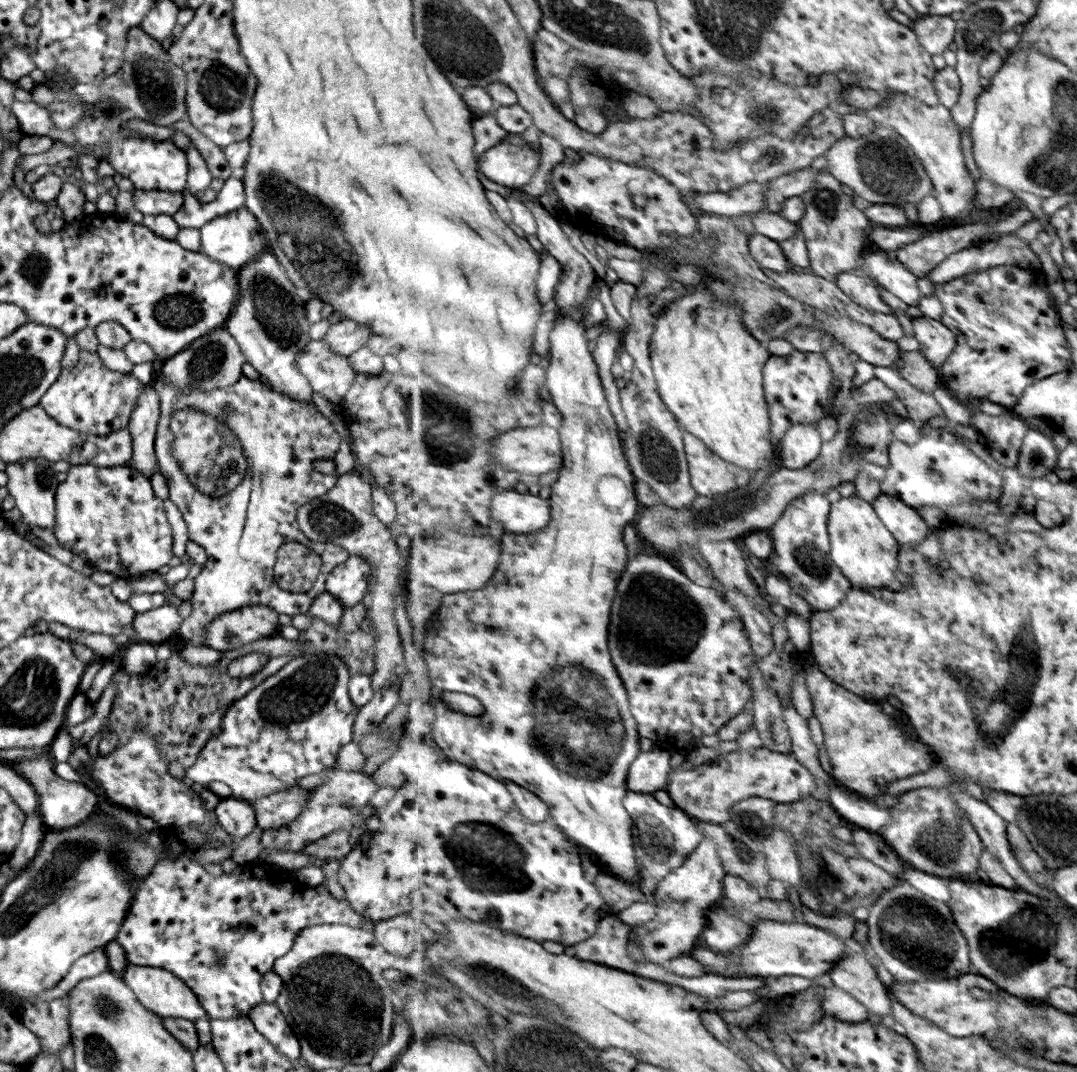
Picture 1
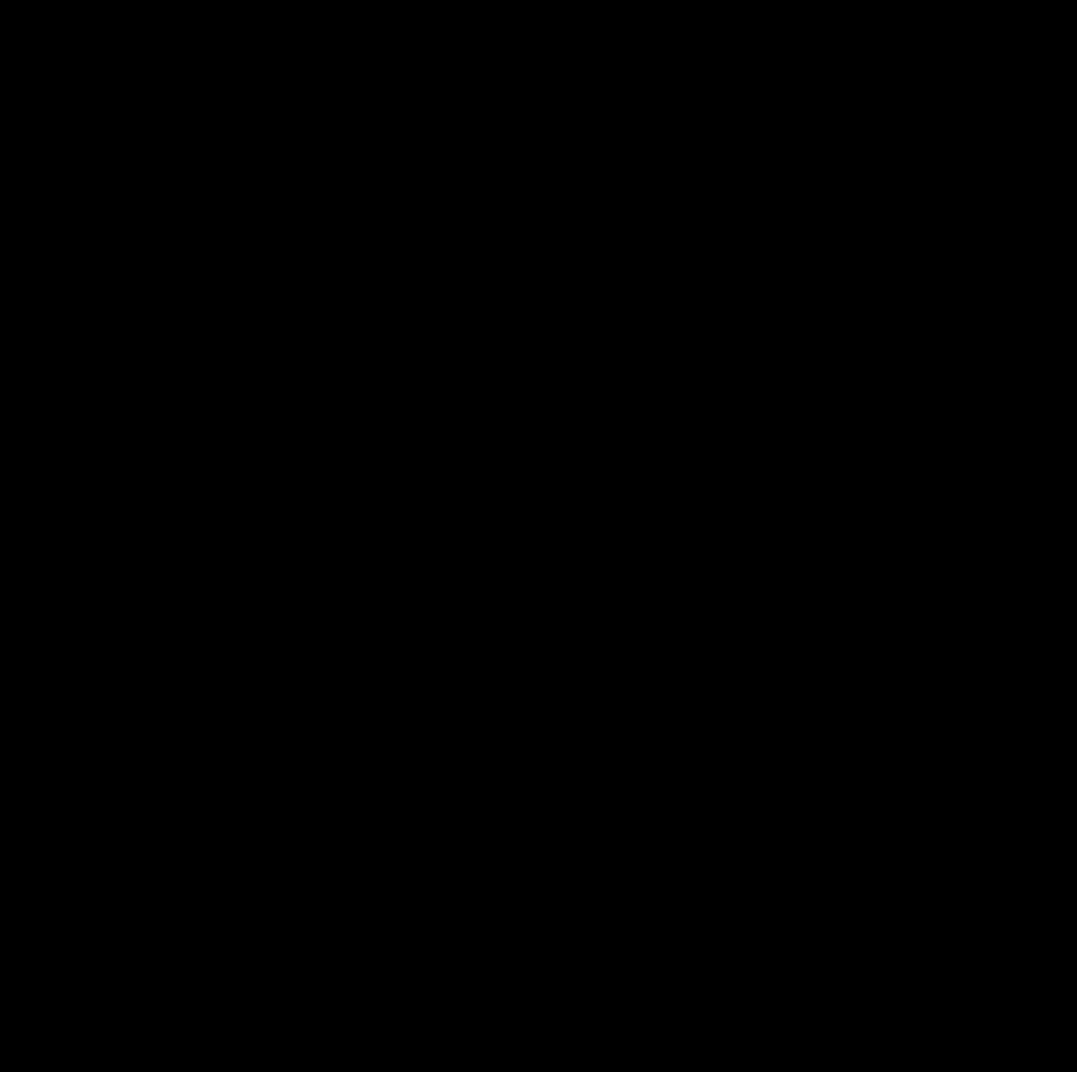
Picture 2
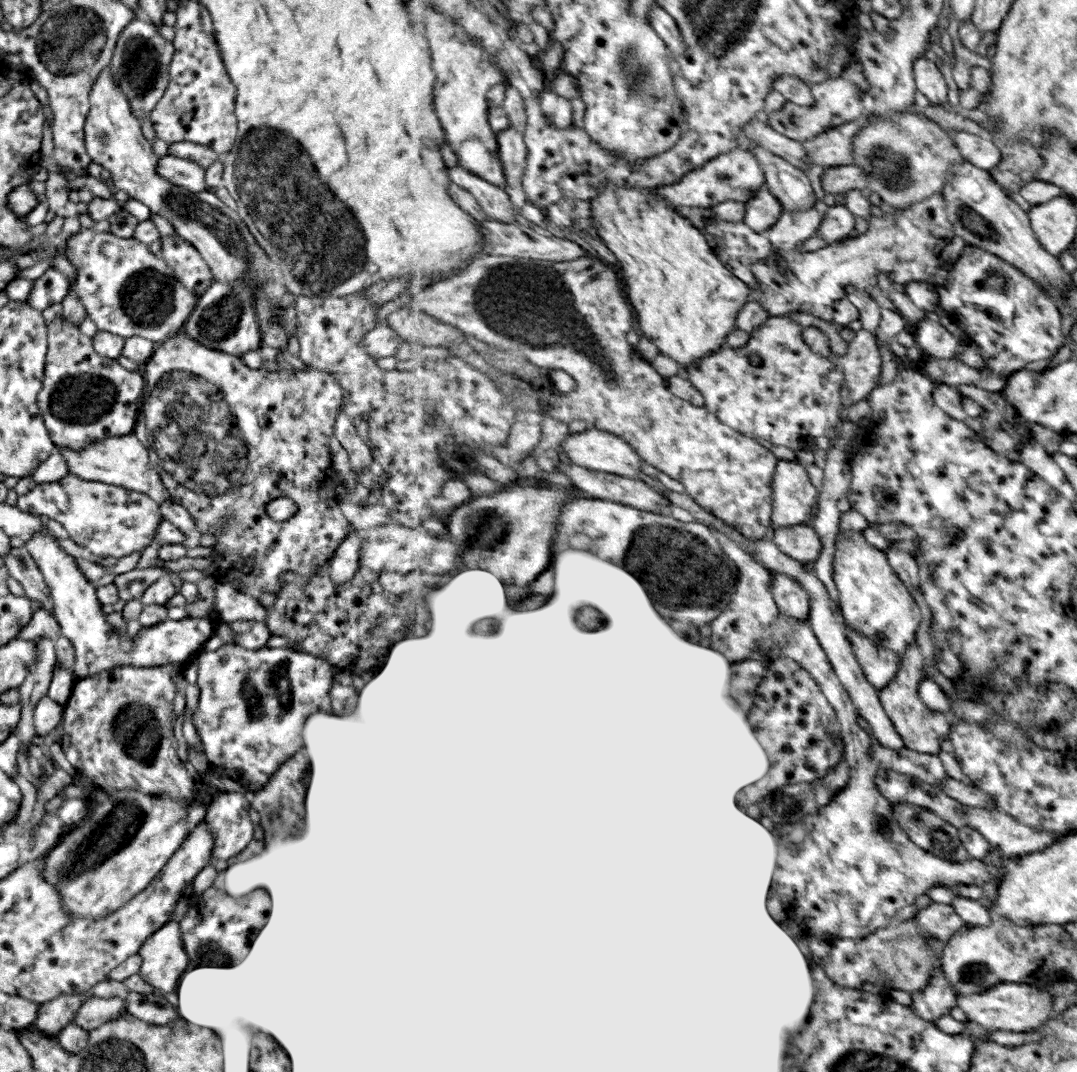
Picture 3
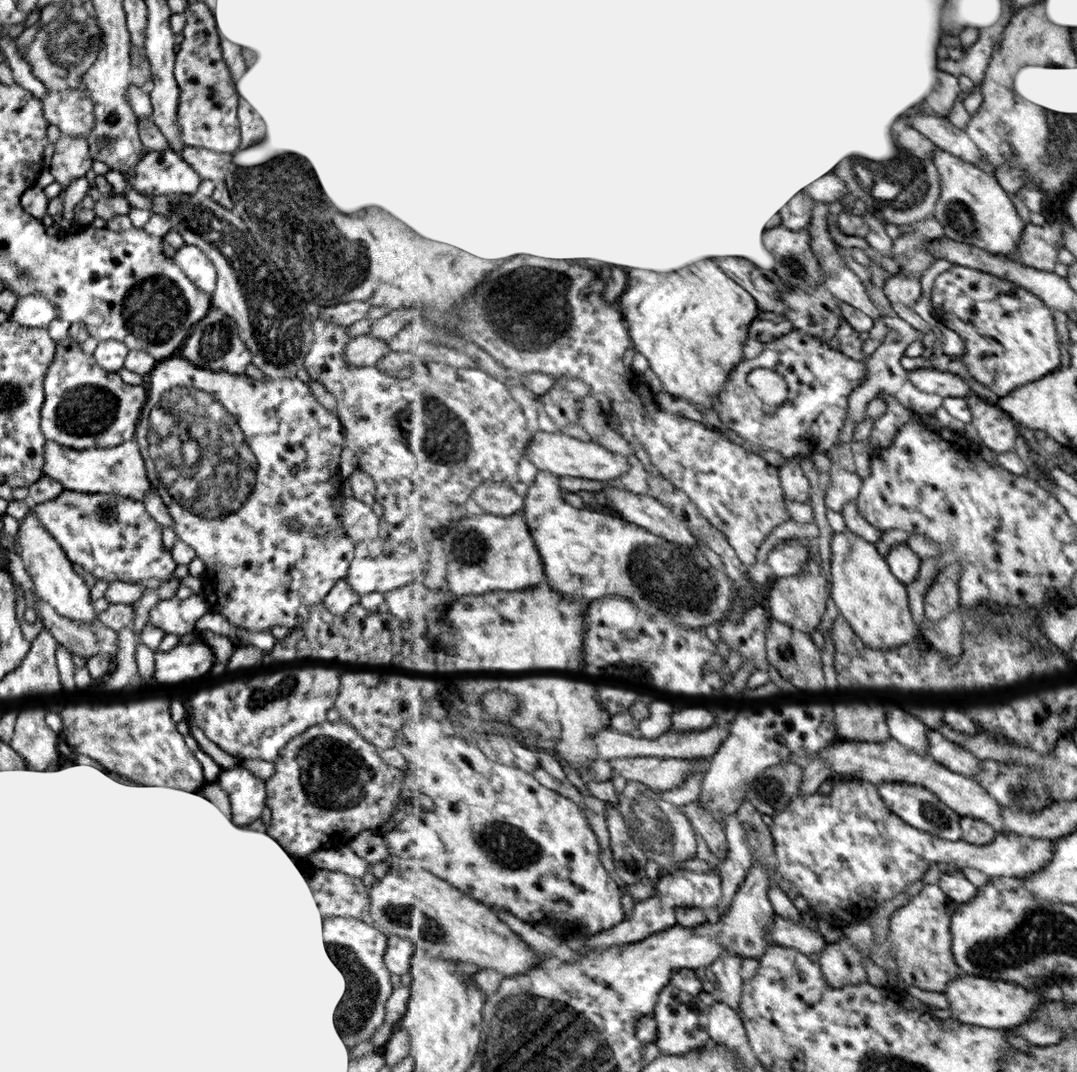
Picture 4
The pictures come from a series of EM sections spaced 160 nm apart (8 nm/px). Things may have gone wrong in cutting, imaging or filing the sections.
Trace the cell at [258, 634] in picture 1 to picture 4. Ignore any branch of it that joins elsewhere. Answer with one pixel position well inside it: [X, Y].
[187, 663]

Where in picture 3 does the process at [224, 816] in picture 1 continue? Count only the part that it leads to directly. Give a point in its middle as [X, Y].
[28, 947]

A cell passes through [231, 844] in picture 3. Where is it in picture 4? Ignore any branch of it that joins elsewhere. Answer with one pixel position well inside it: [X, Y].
[246, 794]

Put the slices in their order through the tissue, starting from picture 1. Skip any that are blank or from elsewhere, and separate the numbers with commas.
1, 4, 3

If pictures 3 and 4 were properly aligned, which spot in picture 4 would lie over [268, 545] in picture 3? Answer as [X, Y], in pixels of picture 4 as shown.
[268, 561]

